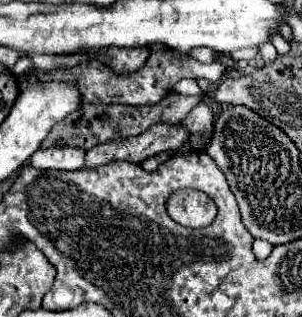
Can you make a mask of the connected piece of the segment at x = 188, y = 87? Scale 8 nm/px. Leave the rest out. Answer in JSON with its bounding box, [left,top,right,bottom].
[173,78,201,96]

